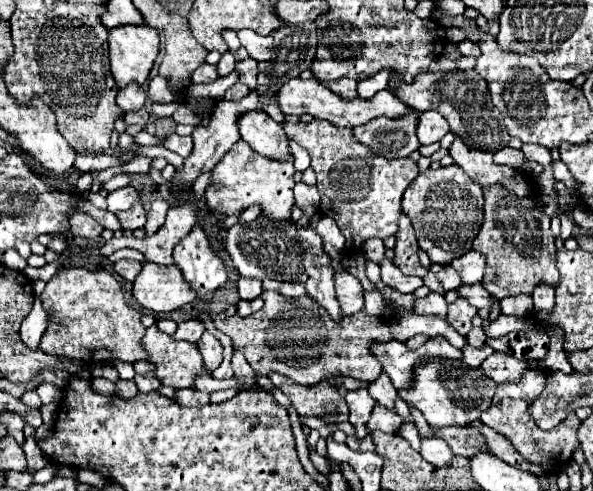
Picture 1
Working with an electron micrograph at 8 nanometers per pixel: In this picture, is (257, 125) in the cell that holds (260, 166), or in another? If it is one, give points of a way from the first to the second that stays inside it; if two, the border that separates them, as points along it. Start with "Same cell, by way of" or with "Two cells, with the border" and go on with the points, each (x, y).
Two cells, with the border (241, 139), (246, 141), (253, 151), (256, 151), (263, 157), (282, 162), (293, 160)

